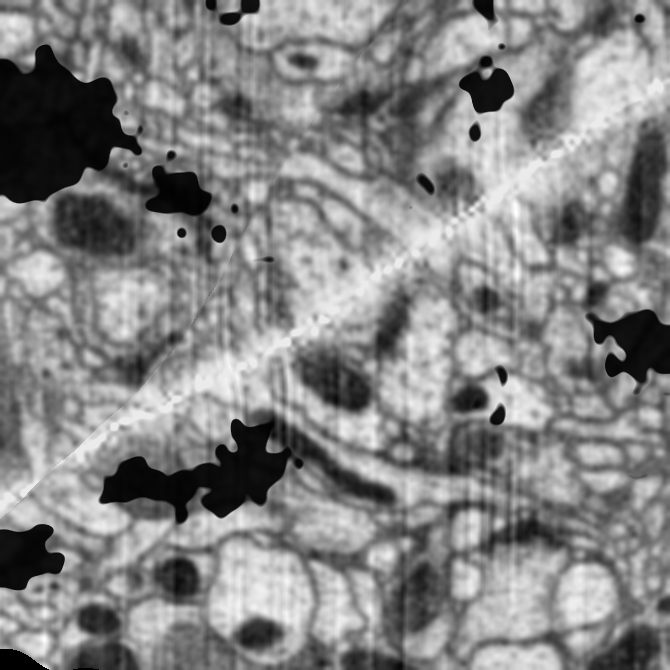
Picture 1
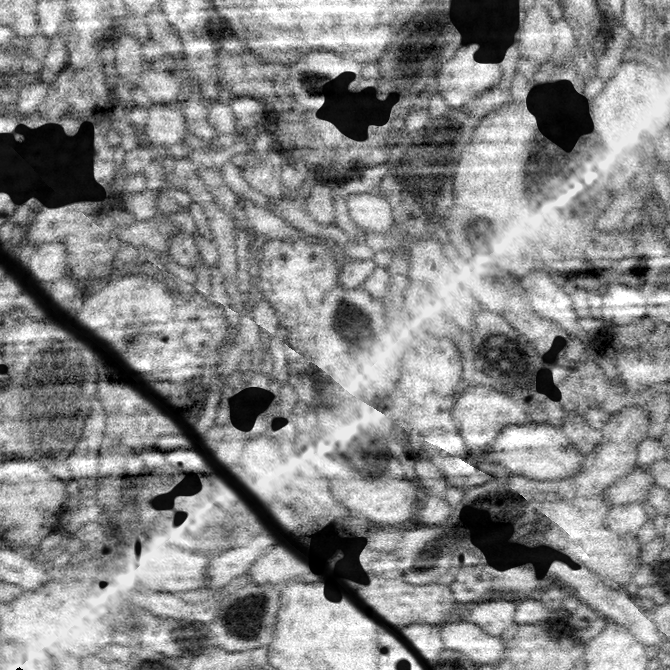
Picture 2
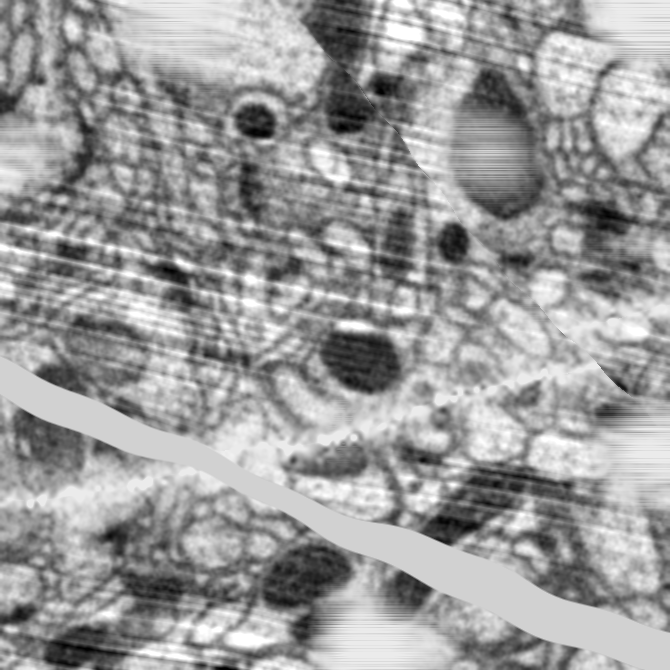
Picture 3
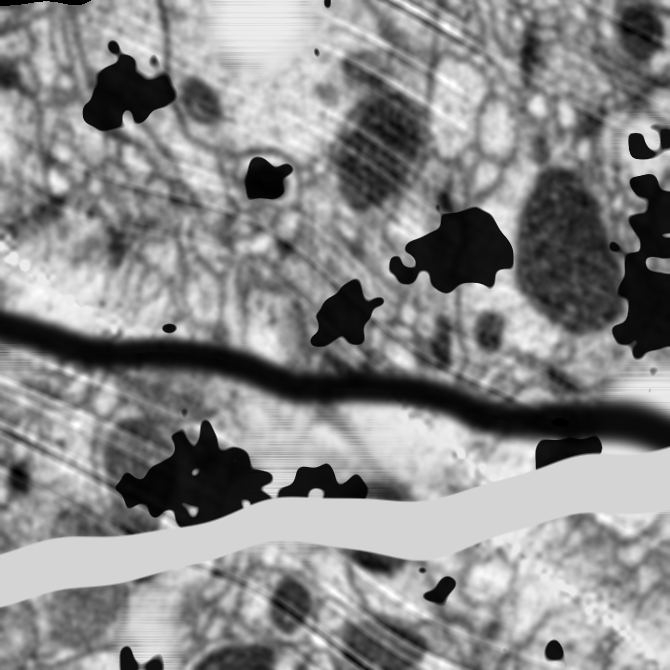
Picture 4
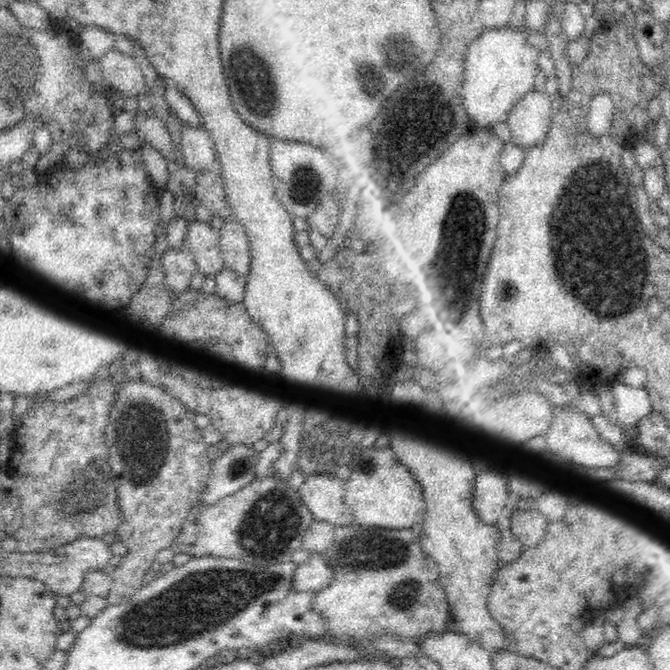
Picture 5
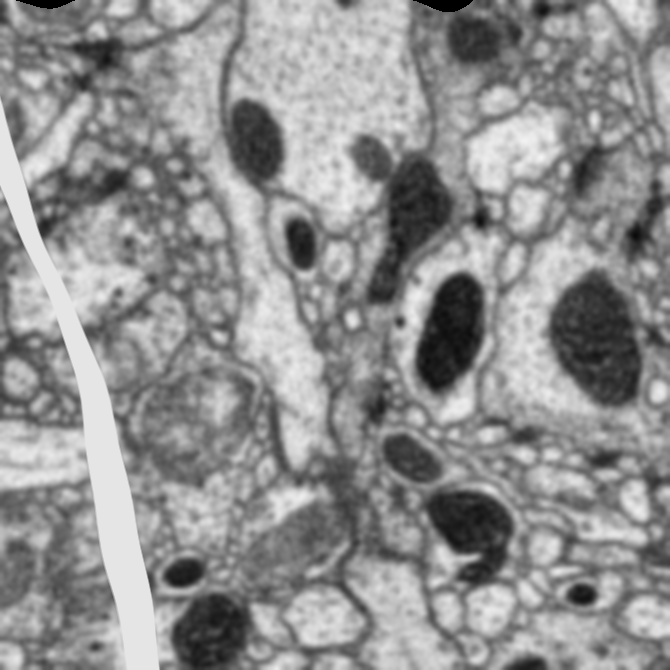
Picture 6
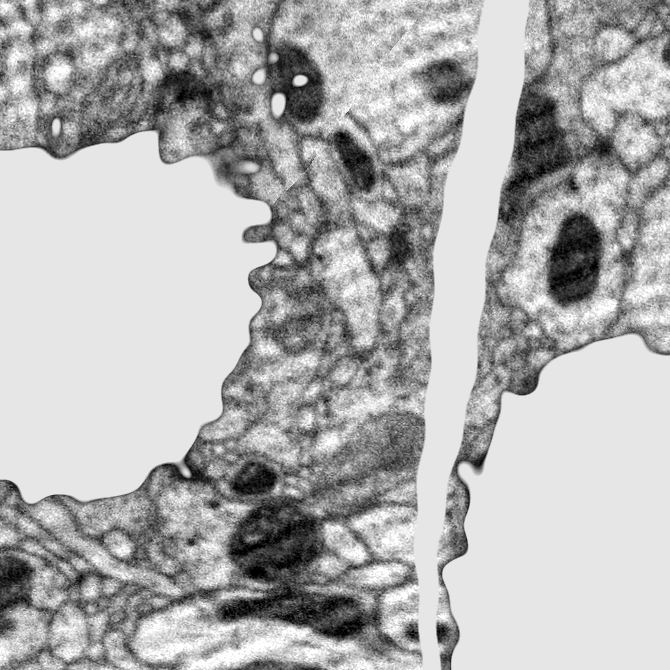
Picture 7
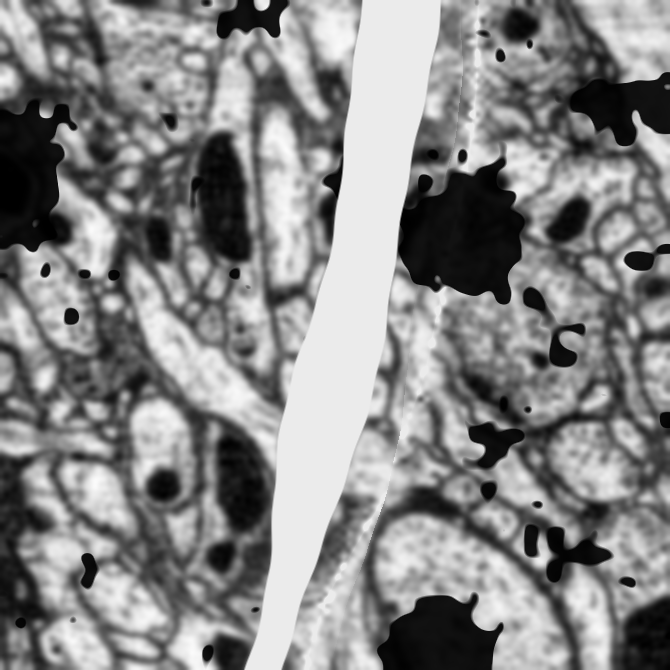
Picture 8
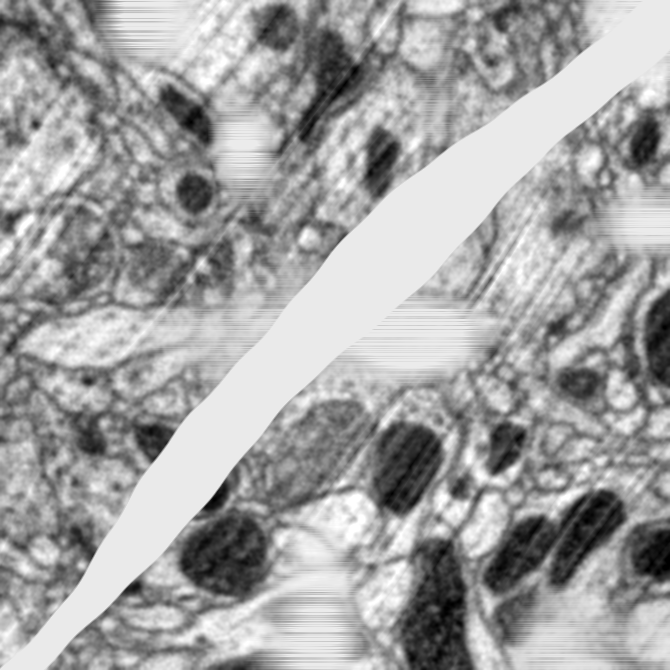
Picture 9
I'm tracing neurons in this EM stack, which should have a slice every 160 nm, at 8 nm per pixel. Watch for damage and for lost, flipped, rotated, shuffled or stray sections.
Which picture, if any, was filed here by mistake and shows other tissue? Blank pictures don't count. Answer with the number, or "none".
8

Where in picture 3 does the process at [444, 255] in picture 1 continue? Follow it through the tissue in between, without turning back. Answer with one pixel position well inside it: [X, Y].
[440, 345]

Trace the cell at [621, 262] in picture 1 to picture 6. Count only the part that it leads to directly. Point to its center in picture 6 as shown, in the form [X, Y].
[635, 499]

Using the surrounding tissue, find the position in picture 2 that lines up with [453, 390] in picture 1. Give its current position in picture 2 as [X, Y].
[445, 437]

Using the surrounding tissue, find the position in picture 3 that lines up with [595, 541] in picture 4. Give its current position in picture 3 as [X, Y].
[569, 484]

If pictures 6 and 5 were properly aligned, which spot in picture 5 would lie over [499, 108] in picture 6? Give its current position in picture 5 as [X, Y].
[498, 17]

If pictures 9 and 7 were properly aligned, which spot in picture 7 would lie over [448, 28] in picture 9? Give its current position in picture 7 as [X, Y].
[658, 127]

